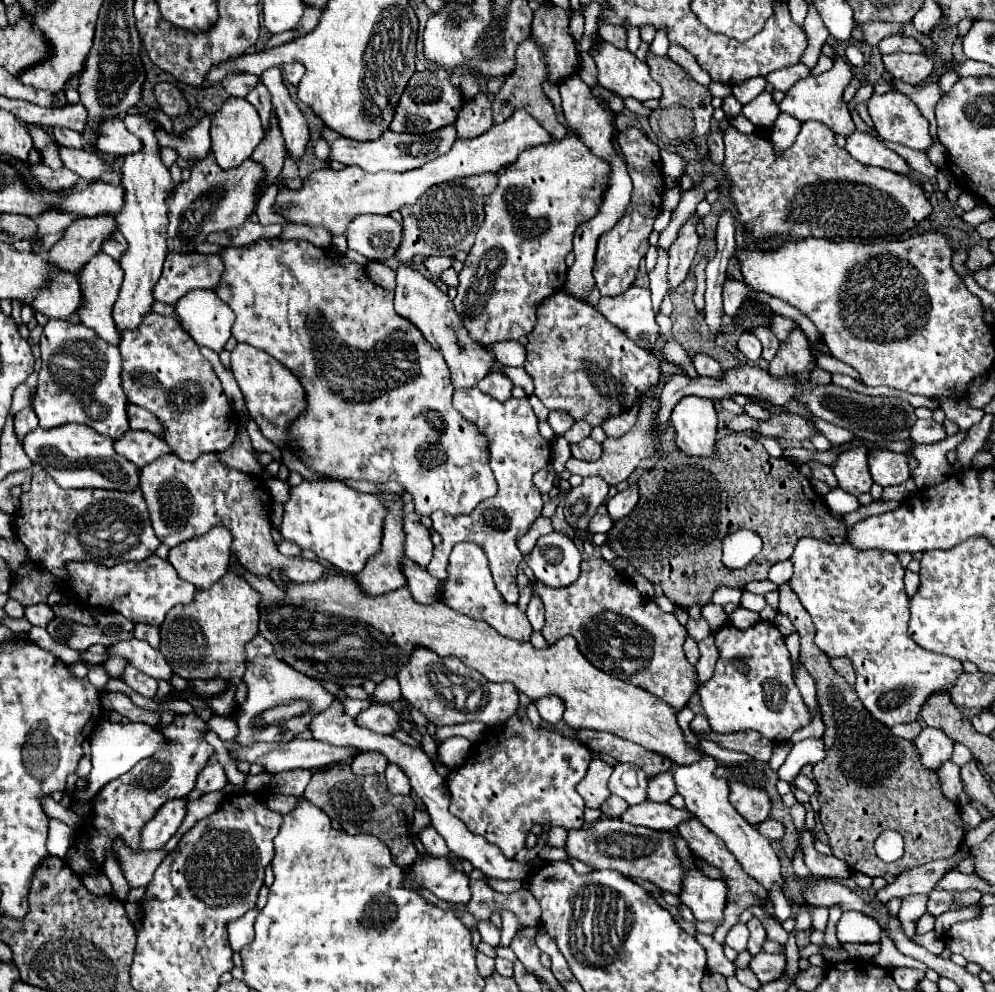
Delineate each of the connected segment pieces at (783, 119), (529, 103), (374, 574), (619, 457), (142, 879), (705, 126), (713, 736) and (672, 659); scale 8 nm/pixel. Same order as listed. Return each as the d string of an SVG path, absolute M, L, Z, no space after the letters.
M779 113L773 125L773 133L769 136L776 154L782 153L783 149L788 149L793 144L799 129L801 129L801 121L795 121L795 117L787 113Z
M531 39L523 41L517 47L517 69L505 79L505 83L499 89L499 93L493 95L493 99L491 99L493 101L493 123L503 123L517 109L525 109L525 111L529 111L543 125L543 129L547 129L547 133L551 135L553 141L561 141L567 135L567 131L557 121L557 115L553 111L553 103L543 93L543 87L541 85L543 85L545 77L547 77L547 71L545 71L545 63L543 63L541 49Z
M381 493L379 497L385 499L385 505L389 509L385 519L385 535L383 535L381 551L379 557L371 557L371 561L367 561L361 573L355 575L359 587L373 597L405 587L405 577L401 573L403 539L405 539L401 529L403 501L393 493Z
M645 395L641 399L641 409L637 413L637 421L633 425L633 429L625 435L621 435L619 439L611 439L607 437L601 445L603 445L603 455L601 459L597 461L591 461L591 463L583 463L583 461L577 461L575 457L571 457L567 463L565 463L565 469L571 473L577 473L581 477L601 477L603 481L607 481L609 485L617 485L619 481L625 481L633 469L639 465L639 461L647 459L647 457L653 457L657 451L661 451L661 443L665 439L665 433L667 433L667 427L669 423L663 423L659 425L657 417L659 417L659 409L661 409L661 399L657 395Z
M169 841L169 843L165 845L165 849L161 849L161 851L141 851L141 855L139 855L139 853L131 853L131 851L125 849L123 845L115 845L117 851L119 851L119 857L123 859L123 861L121 861L121 863L123 863L123 875L125 875L125 879L129 881L129 885L131 885L131 887L143 887L143 885L147 885L147 883L151 881L155 869L159 867L161 859L163 859L169 851L173 851L175 845L177 845L177 843Z
M649 53L647 65L651 69L653 81L657 81L663 89L661 109L675 103L691 109L695 117L695 129L691 137L707 135L711 125L711 115L713 115L709 89L695 83L691 77L687 77L685 71L677 63L673 63L669 57L655 57Z
M739 731L739 733L729 733L729 735L719 735L719 733L709 733L709 739L715 741L719 747L747 753L757 761L767 763L773 753L773 741L767 741L761 733L751 733L751 731Z
M587 559L581 563L581 575L563 589L551 589L533 581L533 593L539 593L545 605L545 627L541 635L547 643L571 635L579 651L601 671L647 689L681 711L695 693L695 667L685 659L685 627L673 613L661 611L651 599L643 597L625 581L605 559Z

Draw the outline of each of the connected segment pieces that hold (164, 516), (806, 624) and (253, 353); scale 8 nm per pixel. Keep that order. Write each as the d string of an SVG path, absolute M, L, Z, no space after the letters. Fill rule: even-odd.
M203 453L193 463L183 463L175 455L163 455L141 469L139 483L149 507L155 535L167 547L201 537L209 529L221 525L231 531L231 553L247 573L267 577L271 569L281 569L295 583L311 583L337 573L333 567L325 567L317 561L281 555L271 537L271 501L261 479L239 473L237 469L227 469L227 465L219 465L219 457L215 457L215 453Z
M787 585L779 587L779 611L791 619L791 623L801 635L799 657L817 683L817 697L819 697L823 721L827 727L823 735L827 755L823 761L819 761L813 767L813 777L819 785L819 803L821 803L819 819L825 827L825 833L829 835L829 845L833 849L833 855L845 861L851 871L861 871L869 877L883 877L887 883L895 881L895 877L901 871L907 871L943 857L953 857L965 841L965 829L963 829L959 805L949 801L941 791L939 775L931 773L931 769L923 769L923 763L919 761L919 751L915 749L915 745L901 737L895 737L889 727L875 721L867 713L867 709L861 705L859 697L853 693L853 687L847 685L843 677L835 673L835 669L831 669L829 657L825 657L825 653L813 643L815 627L809 613L803 609L803 605L797 601L795 593ZM885 829L899 831L905 839L905 855L895 863L879 861L873 849L873 841Z
M239 343L231 351L231 371L243 391L247 411L259 425L261 433L275 445L287 445L287 425L305 409L305 391L299 379L269 353L247 343Z

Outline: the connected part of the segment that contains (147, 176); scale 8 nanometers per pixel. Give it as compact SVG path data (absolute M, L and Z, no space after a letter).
M125 117L123 123L127 125L127 129L131 133L135 133L137 137L141 137L143 141L143 149L139 153L127 155L125 163L123 163L123 187L125 187L125 205L123 211L115 217L117 219L117 229L123 233L125 241L127 241L127 251L123 253L123 257L119 259L125 277L123 277L123 285L119 291L119 297L115 301L113 307L113 317L117 327L123 329L133 329L141 323L141 317L145 313L151 311L153 305L153 287L157 283L157 279L161 277L161 269L163 269L163 261L167 255L167 195L173 191L173 183L171 183L171 175L169 169L161 163L159 157L159 145L157 145L157 137L155 137L155 121L145 119L145 117Z

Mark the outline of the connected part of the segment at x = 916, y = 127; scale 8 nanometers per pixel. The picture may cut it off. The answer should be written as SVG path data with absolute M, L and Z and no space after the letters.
M899 91L873 95L867 109L875 129L881 133L881 139L901 143L917 151L927 151L933 143L929 135L929 121L907 95Z

